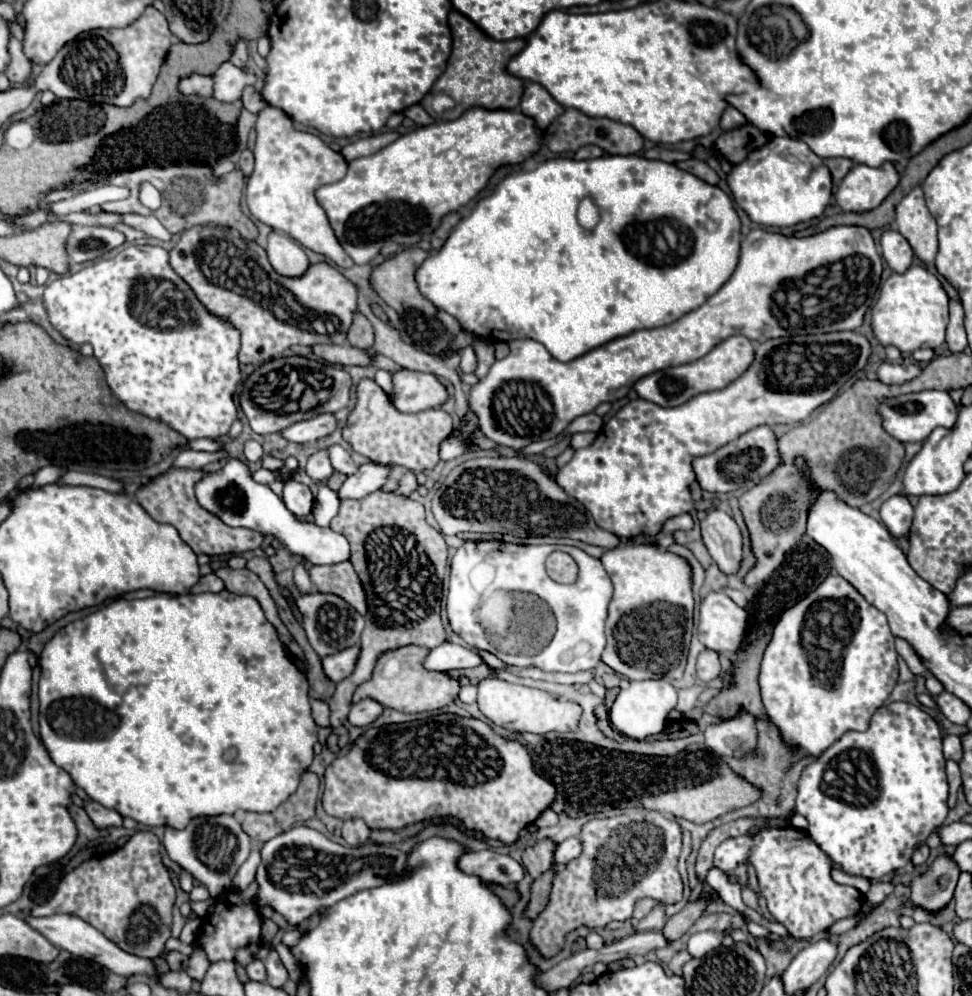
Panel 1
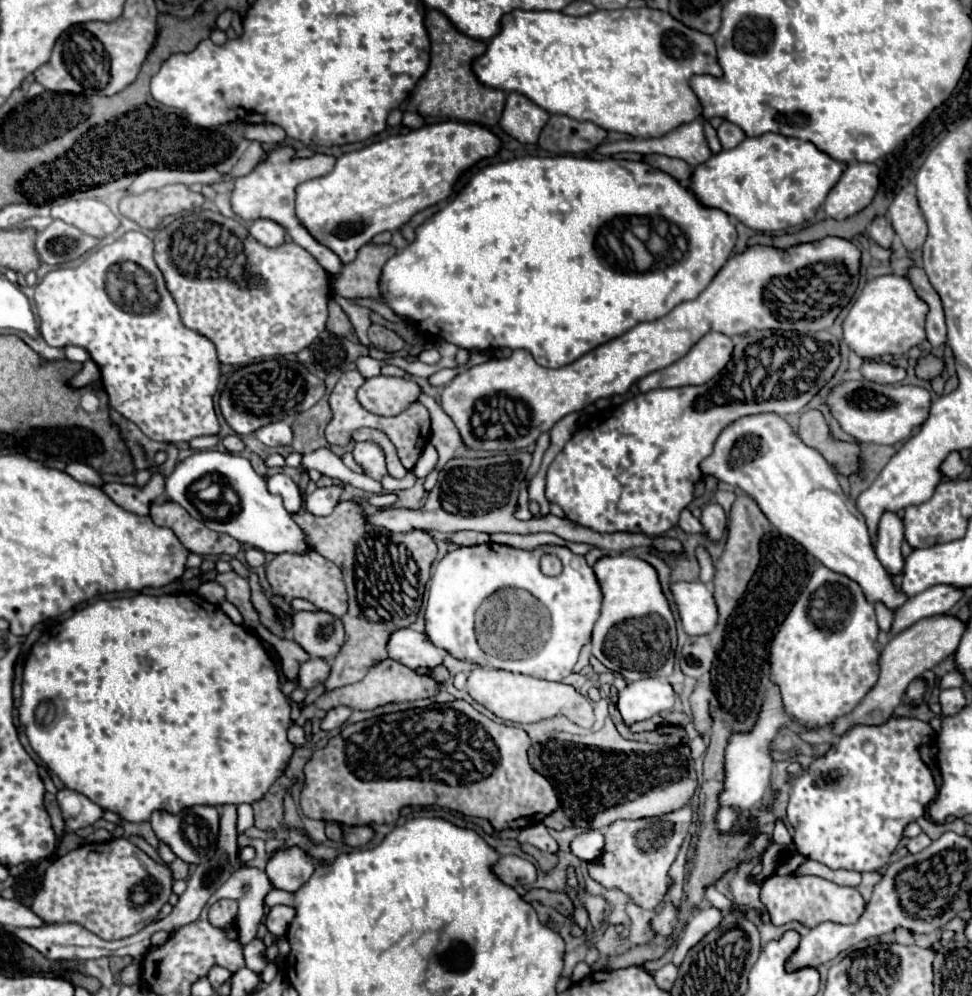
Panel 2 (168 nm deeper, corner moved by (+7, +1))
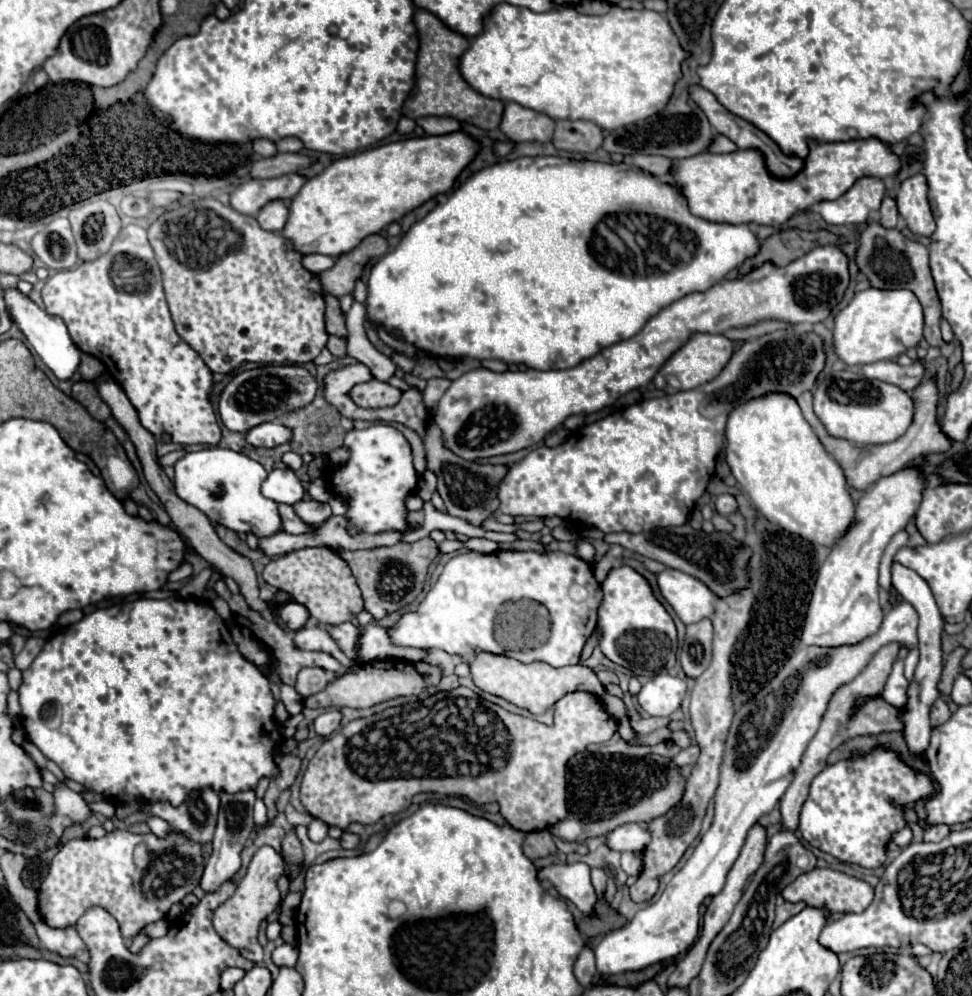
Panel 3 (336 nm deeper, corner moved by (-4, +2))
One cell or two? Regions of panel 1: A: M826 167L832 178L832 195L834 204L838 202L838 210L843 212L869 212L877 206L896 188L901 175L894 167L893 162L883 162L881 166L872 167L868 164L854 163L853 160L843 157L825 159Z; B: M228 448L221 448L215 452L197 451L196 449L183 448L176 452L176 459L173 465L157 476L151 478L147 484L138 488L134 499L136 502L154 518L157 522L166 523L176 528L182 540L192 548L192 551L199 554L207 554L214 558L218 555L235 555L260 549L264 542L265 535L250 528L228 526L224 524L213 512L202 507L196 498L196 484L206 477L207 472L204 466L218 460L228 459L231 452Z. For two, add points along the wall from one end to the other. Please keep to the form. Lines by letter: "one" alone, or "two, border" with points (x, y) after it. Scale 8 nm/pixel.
A: two, border (855, 163), (839, 182), (834, 195)
B: two, border (173, 465), (188, 467), (203, 469)

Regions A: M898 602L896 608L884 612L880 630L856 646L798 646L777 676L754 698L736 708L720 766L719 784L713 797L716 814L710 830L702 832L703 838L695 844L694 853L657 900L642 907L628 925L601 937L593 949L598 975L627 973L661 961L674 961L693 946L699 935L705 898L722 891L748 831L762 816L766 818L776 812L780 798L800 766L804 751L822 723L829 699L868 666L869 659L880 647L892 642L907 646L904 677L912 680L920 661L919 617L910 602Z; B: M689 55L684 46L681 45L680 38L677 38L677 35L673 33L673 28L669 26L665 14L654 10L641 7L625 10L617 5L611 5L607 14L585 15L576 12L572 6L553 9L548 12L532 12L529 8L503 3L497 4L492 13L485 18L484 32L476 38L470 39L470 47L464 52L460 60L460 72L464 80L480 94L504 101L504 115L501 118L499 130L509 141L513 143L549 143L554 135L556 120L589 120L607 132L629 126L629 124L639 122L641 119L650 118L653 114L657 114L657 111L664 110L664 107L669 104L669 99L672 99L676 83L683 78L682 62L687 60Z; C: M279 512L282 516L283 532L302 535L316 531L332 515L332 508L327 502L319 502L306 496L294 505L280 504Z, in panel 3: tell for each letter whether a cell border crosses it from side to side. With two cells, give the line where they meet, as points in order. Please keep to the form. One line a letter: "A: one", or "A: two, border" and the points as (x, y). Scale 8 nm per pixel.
A: one
B: two, border (505, 103), (507, 101), (515, 101), (525, 107), (545, 113), (554, 121)
C: two, border (293, 505), (293, 510), (303, 521), (316, 527)

